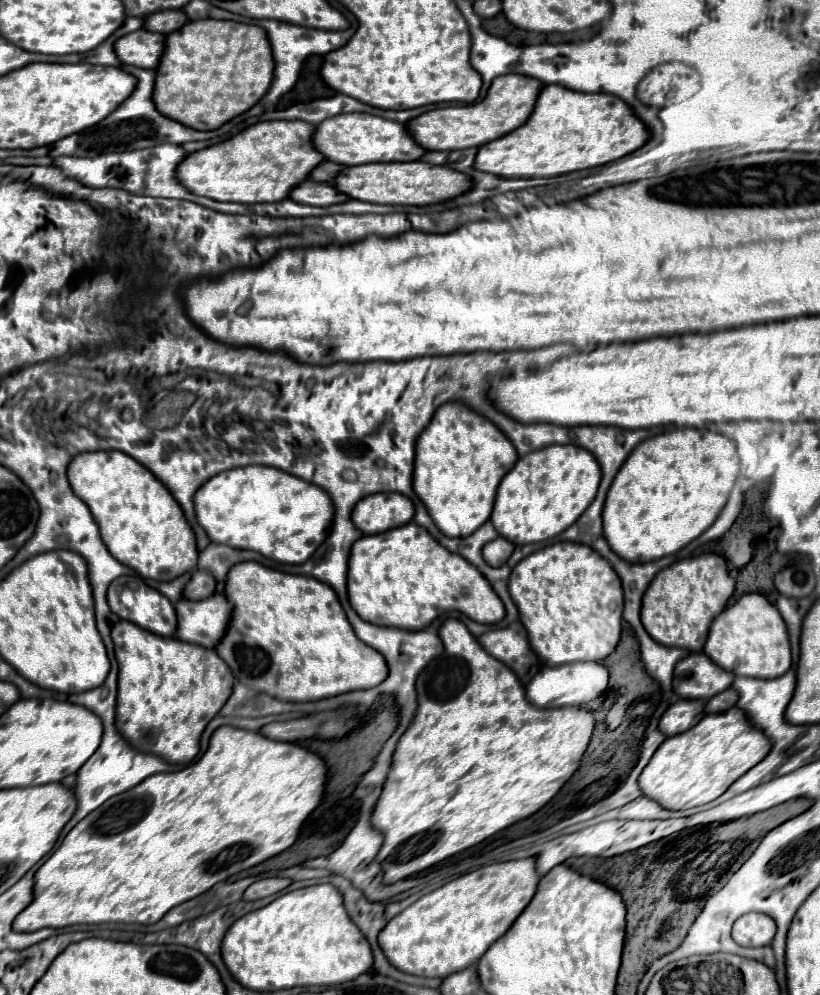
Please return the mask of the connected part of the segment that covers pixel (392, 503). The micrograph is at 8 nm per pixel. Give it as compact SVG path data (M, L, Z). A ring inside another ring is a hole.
M398 492L364 496L352 510L352 522L362 534L380 534L408 524L414 516L412 502Z

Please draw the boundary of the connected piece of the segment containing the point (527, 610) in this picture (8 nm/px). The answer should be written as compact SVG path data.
M556 542L546 546L528 558L520 560L510 574L510 596L518 606L520 620L528 632L532 650L550 666L560 666L580 660L604 660L608 658L620 640L622 632L622 584L612 566L592 548L576 542Z

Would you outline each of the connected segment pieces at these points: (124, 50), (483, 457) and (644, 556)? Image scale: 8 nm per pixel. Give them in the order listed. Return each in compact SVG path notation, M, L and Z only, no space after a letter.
M136 30L122 36L114 44L114 52L122 64L138 68L156 68L164 48L164 36L146 30Z
M450 402L434 412L430 424L418 436L414 492L442 534L462 538L490 518L496 488L516 460L514 446L492 422L470 412L460 402Z
M682 428L640 442L622 464L604 502L604 536L610 548L634 564L682 550L712 526L730 496L736 474L736 448L722 434Z

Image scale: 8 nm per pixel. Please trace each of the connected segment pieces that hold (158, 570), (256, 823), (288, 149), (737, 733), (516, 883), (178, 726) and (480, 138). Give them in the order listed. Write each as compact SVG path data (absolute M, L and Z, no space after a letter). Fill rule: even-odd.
M84 452L78 454L68 464L68 480L74 490L74 494L84 500L84 504L90 508L96 524L100 526L100 536L108 548L108 552L122 562L124 566L136 570L142 578L152 580L174 580L184 572L196 570L198 550L196 540L190 524L186 522L178 502L172 498L172 494L166 490L166 486L140 462L130 458L124 452Z
M220 726L200 760L178 772L148 776L136 788L106 800L76 824L60 848L38 868L34 900L16 916L12 928L16 932L36 932L72 924L154 924L174 906L290 848L302 822L320 804L324 782L324 762L310 750L264 738L258 732Z
M288 120L252 124L220 144L188 154L176 166L176 180L192 194L218 202L278 202L324 160L312 148L312 128L312 124Z
M734 706L722 714L706 714L702 722L690 728L688 732L682 732L680 736L674 736L674 738L666 738L664 744L656 750L656 754L648 762L648 766L644 768L644 772L640 774L638 784L646 798L656 800L666 810L696 808L724 794L734 784L734 780L738 780L744 772L754 768L768 752L770 752L770 740L760 730L752 728L744 712Z
M532 858L478 868L422 896L394 916L378 934L378 944L388 962L402 972L422 978L446 978L474 966L490 944L512 926L532 900L538 880Z
M120 620L112 628L112 640L116 660L120 666L118 674L118 706L116 706L116 728L128 740L128 744L144 754L156 754L174 764L190 764L200 752L200 736L208 722L220 712L234 688L234 676L230 668L216 656L214 650L188 644L178 638L162 638L140 626Z
M500 76L492 82L484 100L470 106L448 106L424 112L418 118L412 118L406 128L412 134L414 142L424 150L446 152L482 146L524 124L528 112L532 112L532 104L536 102L536 92L540 92L540 88L542 84L528 80L528 76Z

